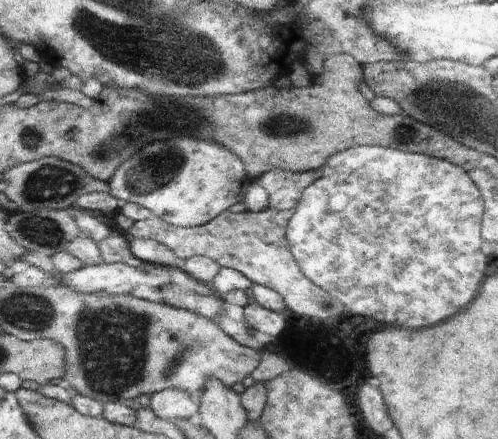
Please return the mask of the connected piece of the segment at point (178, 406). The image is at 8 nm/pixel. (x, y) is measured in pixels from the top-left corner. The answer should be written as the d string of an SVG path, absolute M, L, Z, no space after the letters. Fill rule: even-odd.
M166 389L151 394L148 408L166 420L189 419L199 412L199 402L186 391Z

